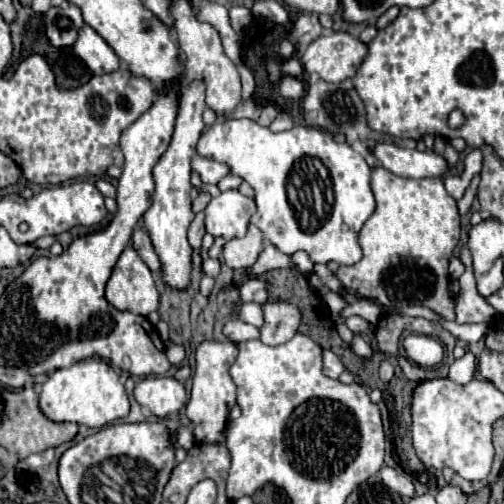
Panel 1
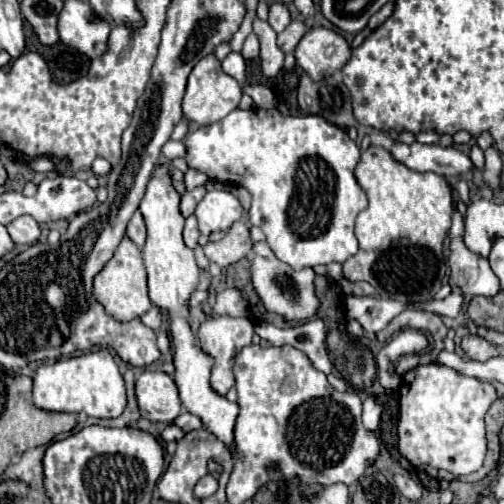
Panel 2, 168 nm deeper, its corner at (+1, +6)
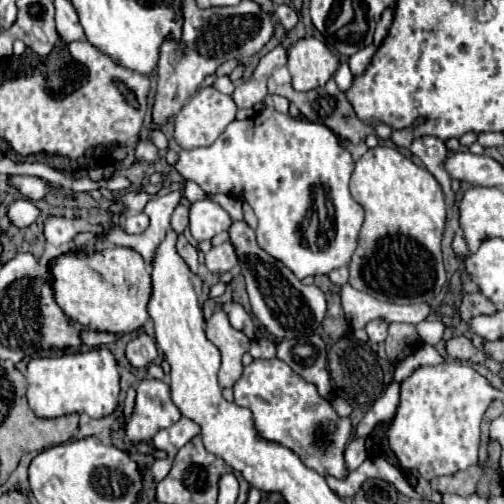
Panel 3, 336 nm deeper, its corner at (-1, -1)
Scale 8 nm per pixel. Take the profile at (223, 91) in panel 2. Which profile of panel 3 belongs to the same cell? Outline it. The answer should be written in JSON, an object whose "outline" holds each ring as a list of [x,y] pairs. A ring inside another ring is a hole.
{"outline":[[[213,86],[201,88],[175,116],[175,140],[181,148],[197,148],[197,146],[209,146],[217,140],[217,136],[235,120],[237,106],[233,104],[233,98],[229,94],[221,94]]]}

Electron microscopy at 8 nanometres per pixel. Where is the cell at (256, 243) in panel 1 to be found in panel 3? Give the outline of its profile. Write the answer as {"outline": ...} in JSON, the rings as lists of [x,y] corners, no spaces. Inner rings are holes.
{"outline":[[[225,242],[221,246],[213,246],[205,254],[205,266],[213,274],[221,274],[221,272],[229,272],[229,270],[237,268],[239,260],[237,260],[237,252],[235,252],[233,244]]]}

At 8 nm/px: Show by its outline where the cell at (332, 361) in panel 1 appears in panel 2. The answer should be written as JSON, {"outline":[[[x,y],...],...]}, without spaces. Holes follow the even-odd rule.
{"outline":[[[311,319],[299,327],[287,327],[287,329],[279,329],[275,325],[269,323],[261,323],[255,325],[255,333],[261,339],[267,339],[271,345],[275,347],[295,347],[301,353],[305,353],[311,361],[311,365],[319,371],[323,371],[325,375],[331,373],[331,359],[325,347],[325,323],[321,319]]]}

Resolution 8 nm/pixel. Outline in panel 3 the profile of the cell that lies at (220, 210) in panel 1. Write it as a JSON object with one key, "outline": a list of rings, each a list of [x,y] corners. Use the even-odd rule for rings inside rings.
{"outline":[[[201,200],[201,202],[191,204],[189,230],[197,242],[211,240],[215,234],[227,232],[231,224],[233,224],[231,216],[219,204],[211,200]]]}

